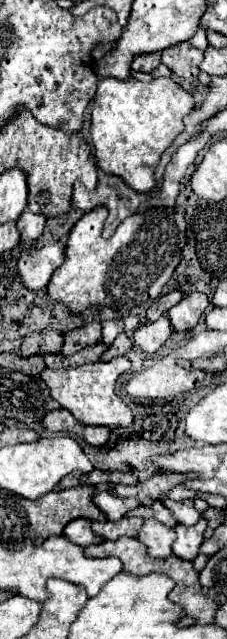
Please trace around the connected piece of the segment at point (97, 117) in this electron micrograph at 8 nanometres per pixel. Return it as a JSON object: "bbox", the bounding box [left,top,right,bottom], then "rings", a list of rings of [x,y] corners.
{"bbox":[90,78,194,194],"rings":[[[114,78],[100,80],[90,124],[92,154],[98,166],[106,174],[122,178],[140,194],[152,192],[158,188],[154,170],[160,156],[184,130],[184,118],[194,110],[194,106],[194,96],[190,96],[172,78],[154,78],[150,82]]]}

